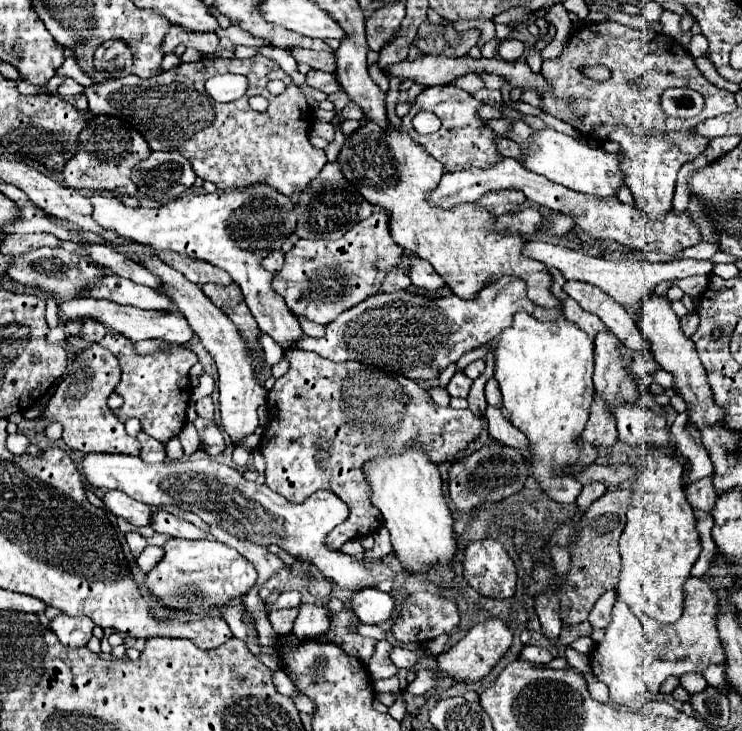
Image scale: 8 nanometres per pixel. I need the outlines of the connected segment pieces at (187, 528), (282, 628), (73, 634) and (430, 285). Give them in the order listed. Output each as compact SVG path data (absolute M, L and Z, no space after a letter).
M155 510L153 518L151 518L151 526L155 532L161 534L169 534L175 538L185 538L185 540L199 540L199 538L207 538L207 534L203 530L199 530L197 526L181 520L179 516Z
M293 608L293 610L275 610L275 612L269 614L269 622L271 622L273 630L279 636L285 636L285 634L291 632L295 618L297 618L297 608Z
M61 614L61 616L53 618L49 626L57 634L61 644L71 646L71 648L81 648L91 638L91 632L93 632L95 624L85 616L75 616L73 618L73 616Z
M413 256L411 260L413 260L413 262L411 262L411 266L405 270L405 274L411 278L413 286L423 288L423 290L431 290L431 292L435 292L435 290L439 290L439 288L445 286L443 278L433 270L433 266L431 266L429 262L425 262L425 260L417 258L417 256Z

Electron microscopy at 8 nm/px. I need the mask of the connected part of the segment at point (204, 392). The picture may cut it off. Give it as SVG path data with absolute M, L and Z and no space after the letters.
M203 374L203 376L199 378L199 386L197 386L197 388L193 388L193 392L191 392L191 402L197 402L199 398L209 396L209 394L213 392L213 388L215 388L213 378L211 378L209 374Z

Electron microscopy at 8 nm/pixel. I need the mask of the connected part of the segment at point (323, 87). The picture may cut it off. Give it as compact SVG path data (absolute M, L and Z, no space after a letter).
M309 70L307 72L307 84L315 90L321 90L325 94L333 94L337 92L341 86L337 86L337 80L333 74L327 72L319 72L319 70Z

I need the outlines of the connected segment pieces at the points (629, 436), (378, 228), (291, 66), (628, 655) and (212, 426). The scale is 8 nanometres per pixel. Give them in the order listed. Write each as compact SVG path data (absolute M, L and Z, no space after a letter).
M637 404L613 406L613 416L617 420L619 442L627 446L653 446L653 448L673 448L669 442L669 428L663 416L649 408Z
M375 208L373 214L353 226L343 238L339 240L299 240L293 244L289 252L285 252L285 266L281 272L273 276L273 290L285 300L287 308L295 316L305 316L307 310L321 310L321 324L327 326L333 322L341 312L357 306L365 298L379 292L387 272L397 266L403 250L393 242L389 234L389 212L383 208Z
M261 46L256 48L259 54L274 60L293 79L295 85L303 90L306 76L297 70L297 62L293 56L285 49Z
M689 578L685 584L685 606L683 616L677 624L658 624L652 620L650 630L644 630L639 618L629 610L625 602L617 602L613 606L613 622L605 630L603 642L591 652L591 668L593 674L607 684L609 698L613 704L625 706L629 710L639 710L647 701L651 701L660 692L661 684L669 676L681 676L685 672L703 672L709 664L725 664L725 652L721 646L721 638L717 632L717 612L719 612L719 598L709 588L707 582Z
M209 422L205 428L203 428L203 434L201 434L201 442L203 442L203 450L211 456L217 456L225 450L225 440L223 440L223 434L219 430L219 426L215 422Z

